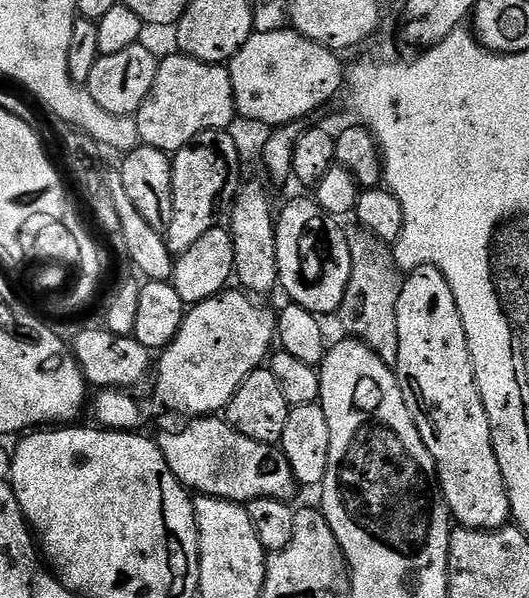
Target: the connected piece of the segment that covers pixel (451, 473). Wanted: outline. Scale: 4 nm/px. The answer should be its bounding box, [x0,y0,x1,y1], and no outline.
[393,265,512,529]

